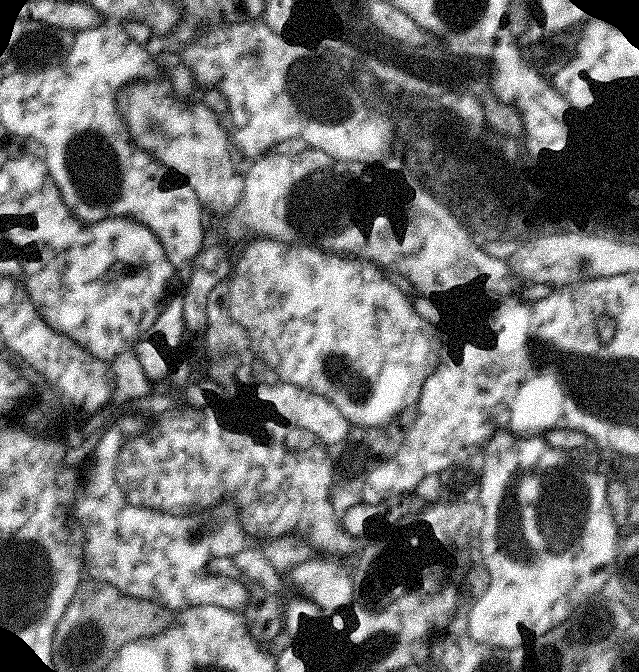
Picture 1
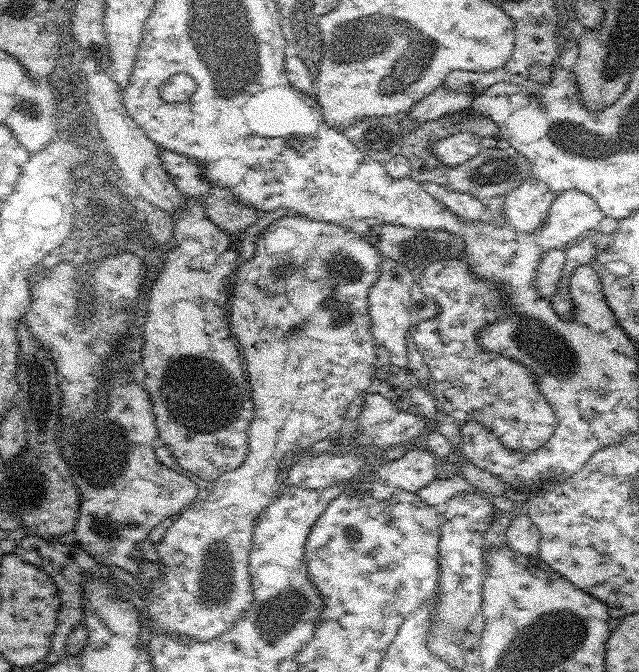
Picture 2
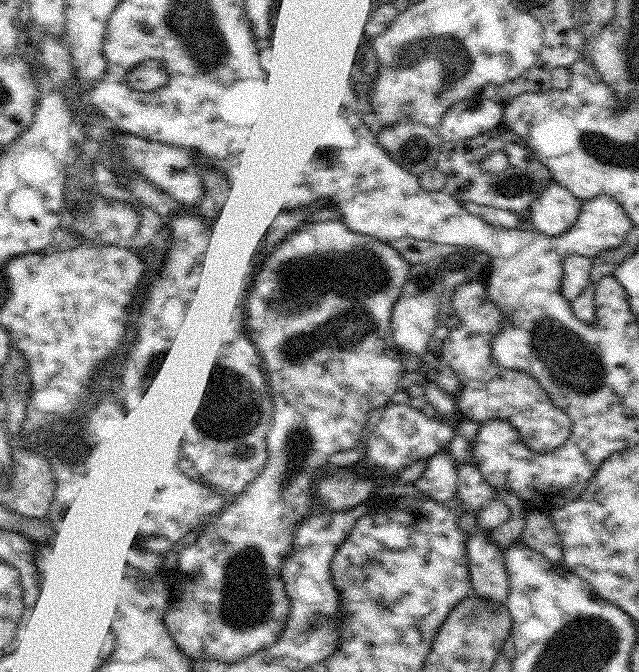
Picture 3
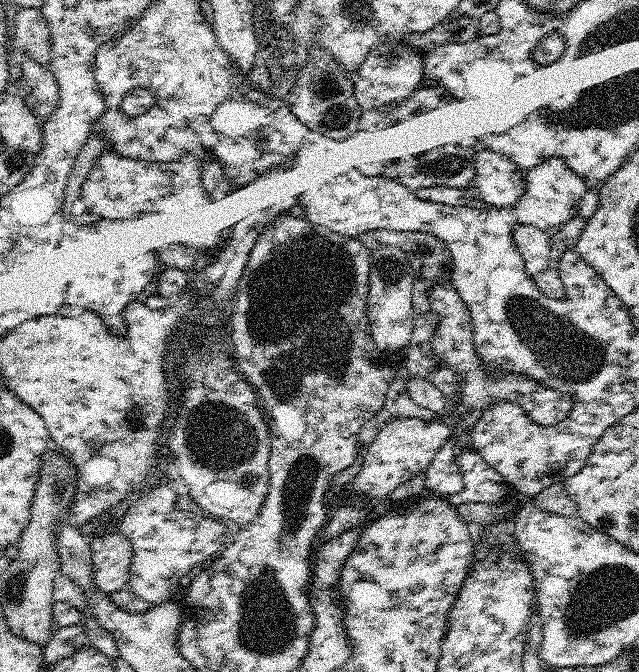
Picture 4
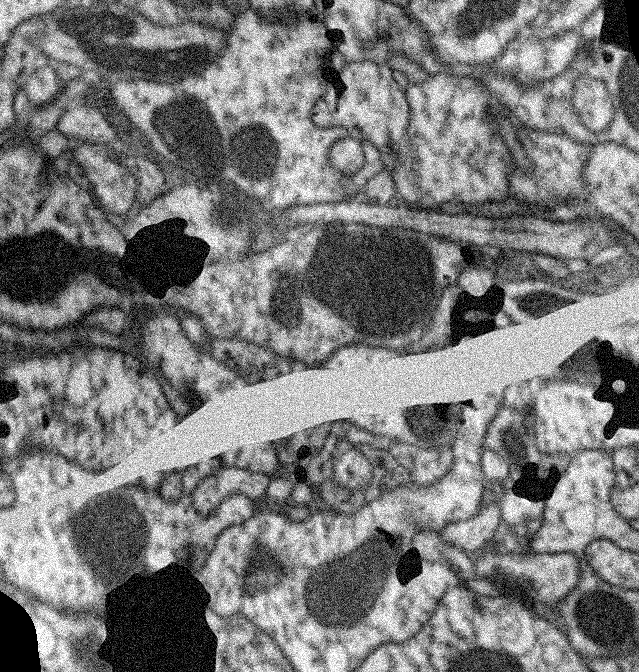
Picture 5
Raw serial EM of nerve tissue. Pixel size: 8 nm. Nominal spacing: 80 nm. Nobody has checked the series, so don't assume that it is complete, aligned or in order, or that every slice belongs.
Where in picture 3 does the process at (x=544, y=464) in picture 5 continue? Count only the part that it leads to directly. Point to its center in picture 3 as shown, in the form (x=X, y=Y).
(x=462, y=161)

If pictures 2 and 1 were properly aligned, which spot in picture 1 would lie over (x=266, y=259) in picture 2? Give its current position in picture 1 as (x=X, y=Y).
(x=413, y=326)

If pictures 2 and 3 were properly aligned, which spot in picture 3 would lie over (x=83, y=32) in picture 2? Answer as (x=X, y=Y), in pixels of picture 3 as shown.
(x=44, y=17)

